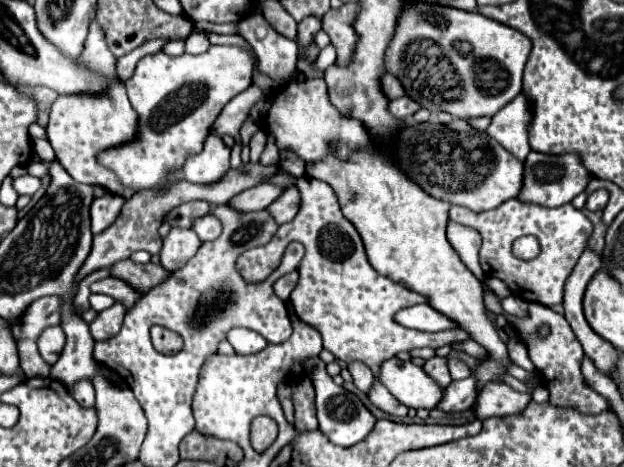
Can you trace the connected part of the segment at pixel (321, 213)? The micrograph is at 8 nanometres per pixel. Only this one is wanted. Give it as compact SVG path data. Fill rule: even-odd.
M300 177L296 187L302 197L298 215L290 223L280 225L278 233L268 245L262 245L244 253L238 261L238 269L240 273L244 273L248 281L258 281L262 277L268 277L268 273L276 269L286 245L292 241L302 243L306 253L298 265L298 275L300 275L298 283L290 294L290 302L296 315L322 335L324 349L328 349L336 359L346 364L353 361L366 363L376 373L372 393L368 395L370 401L384 413L402 419L406 417L408 407L400 405L400 401L396 401L378 383L380 363L386 361L388 357L394 357L398 351L408 351L414 347L436 349L454 341L464 341L468 337L464 337L464 333L460 331L458 333L424 333L424 331L408 329L396 323L394 315L400 309L416 305L416 303L426 303L426 299L406 289L404 285L378 275L368 265L362 239L356 233L354 225L342 215L338 197L330 185L318 179Z

